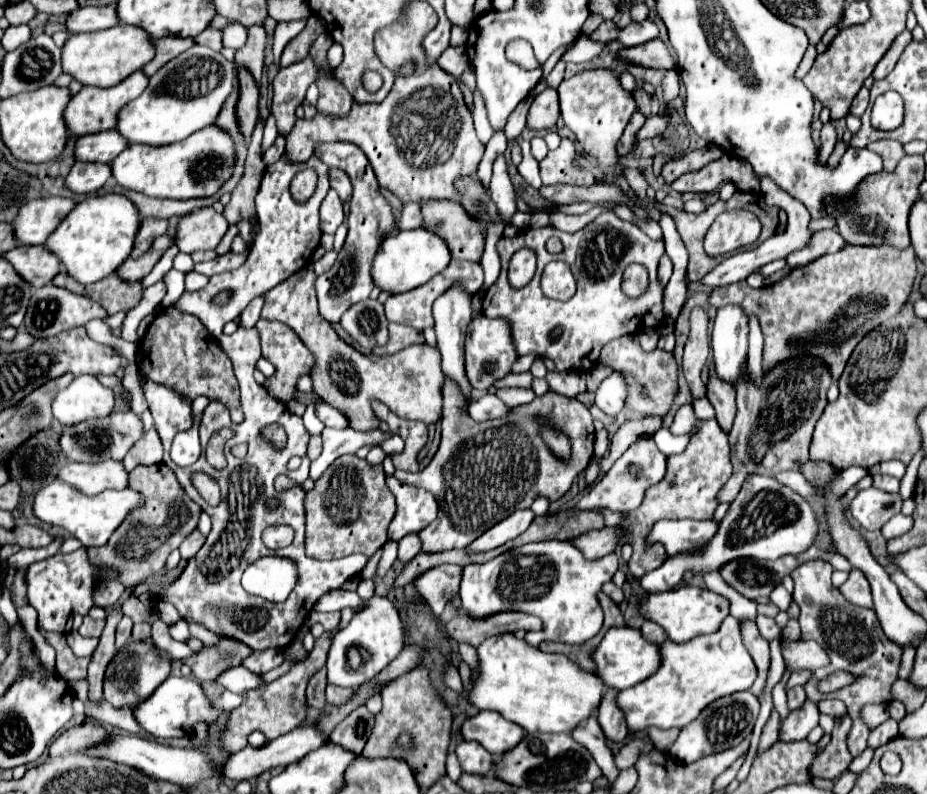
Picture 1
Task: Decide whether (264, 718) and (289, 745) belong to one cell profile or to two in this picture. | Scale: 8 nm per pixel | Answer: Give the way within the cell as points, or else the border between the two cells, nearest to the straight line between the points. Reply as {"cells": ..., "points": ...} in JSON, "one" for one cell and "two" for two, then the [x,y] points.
{"cells":"two","points":[[269,741],[284,737],[284,734],[288,734],[288,732],[292,732],[292,730],[300,727]]}

